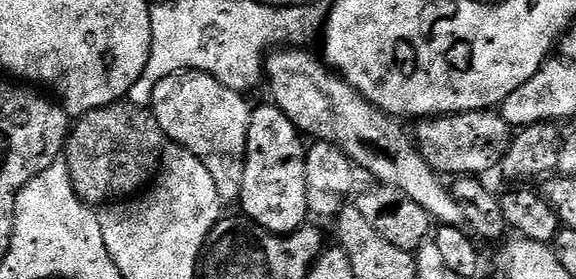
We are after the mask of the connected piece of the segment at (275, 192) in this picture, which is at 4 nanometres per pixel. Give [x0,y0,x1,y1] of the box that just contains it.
[239,105,310,235]

